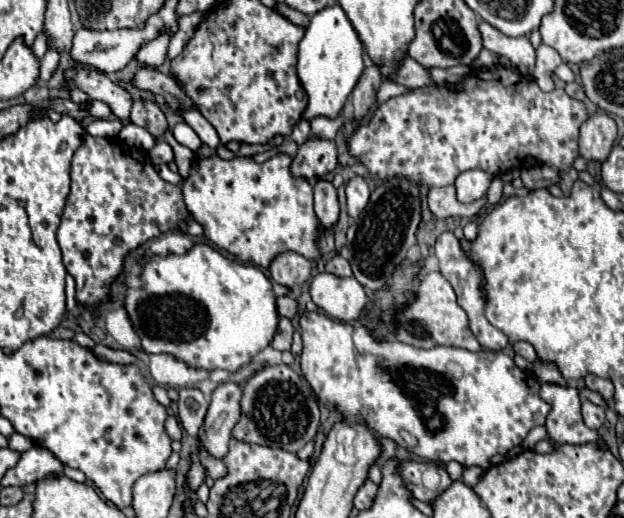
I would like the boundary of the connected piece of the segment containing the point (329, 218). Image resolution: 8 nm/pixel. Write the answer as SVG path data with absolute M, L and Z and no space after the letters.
M318 180L314 186L314 210L320 220L320 230L336 228L336 222L338 222L336 188L326 180Z

